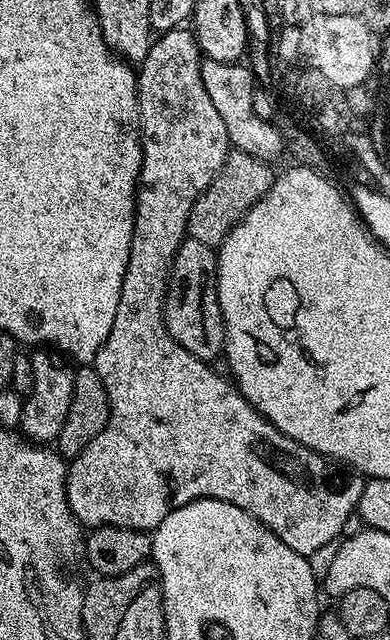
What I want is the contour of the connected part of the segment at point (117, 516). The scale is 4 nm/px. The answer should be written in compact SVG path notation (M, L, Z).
M187 29L162 32L152 42L143 62L138 64L137 86L143 160L135 193L133 241L129 245L129 261L121 281L121 301L117 301L113 329L93 360L95 372L107 387L111 416L105 429L85 445L77 458L70 460L67 469L69 509L87 529L132 527L151 533L169 513L181 509L181 505L198 499L216 499L237 505L237 509L245 509L245 513L257 517L257 521L277 533L289 549L314 556L314 551L330 548L344 534L343 526L356 514L364 476L336 469L332 460L277 430L245 401L230 378L222 379L211 371L210 362L193 357L189 349L181 349L181 345L169 337L165 325L167 280L171 277L171 262L175 260L177 249L188 238L189 213L197 197L213 177L217 177L231 147L225 124L201 81L201 52L194 34Z

